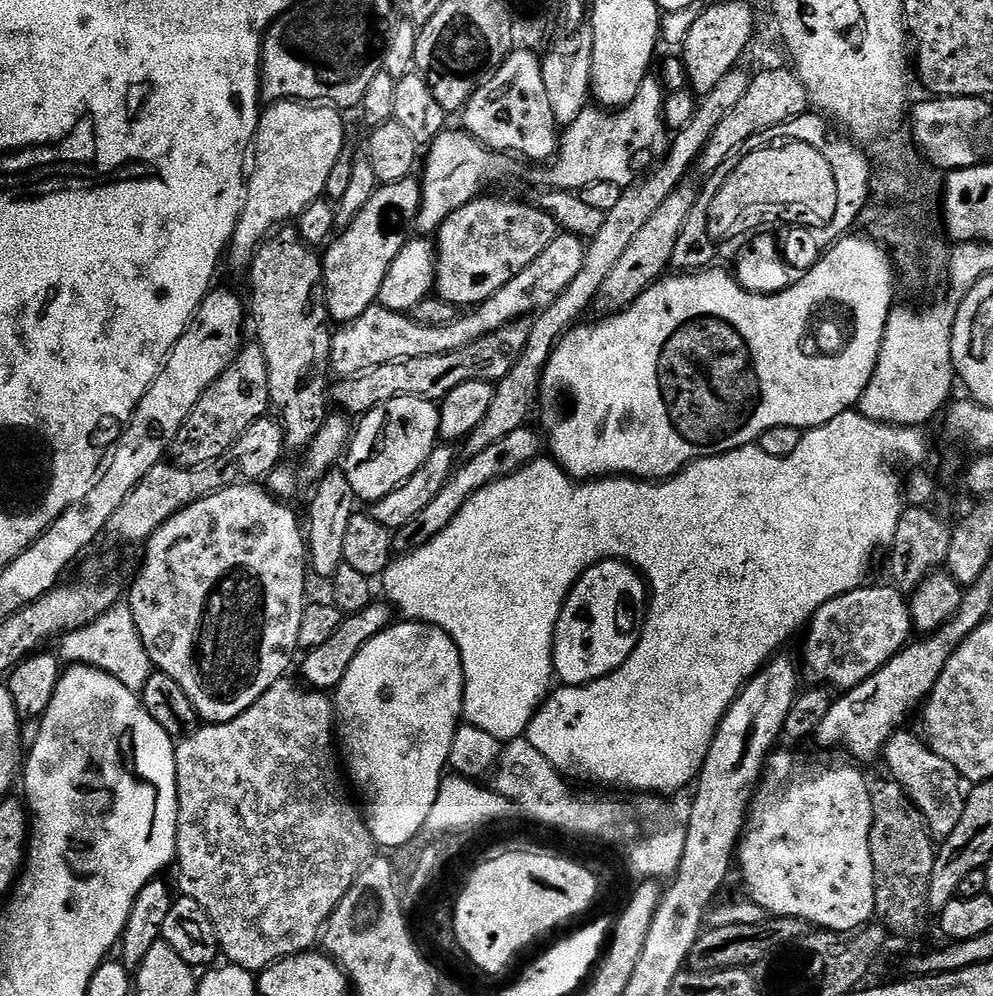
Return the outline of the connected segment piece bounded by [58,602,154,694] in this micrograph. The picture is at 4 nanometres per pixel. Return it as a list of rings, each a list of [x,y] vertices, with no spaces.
[[[117,602],[113,608],[106,610],[106,614],[102,614],[102,618],[67,632],[59,637],[58,644],[58,655],[65,665],[88,664],[110,674],[122,682],[122,686],[137,694],[144,689],[154,671],[152,659],[150,654],[146,654],[142,634],[138,634],[138,626],[134,626],[134,614],[127,602]]]

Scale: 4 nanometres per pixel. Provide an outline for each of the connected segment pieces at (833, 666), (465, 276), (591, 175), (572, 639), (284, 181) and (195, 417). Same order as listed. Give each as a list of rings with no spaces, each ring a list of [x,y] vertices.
[[[861,586],[826,602],[813,614],[806,625],[808,633],[804,636],[804,664],[808,672],[820,686],[831,686],[836,690],[847,690],[868,680],[904,645],[913,639],[912,610],[905,593],[895,586],[888,588],[868,588]]]
[[[477,198],[462,206],[462,210],[454,210],[454,214],[450,214],[446,222],[442,222],[439,232],[434,236],[436,253],[434,292],[440,299],[457,306],[463,304],[475,306],[490,298],[498,290],[502,290],[506,282],[522,274],[522,270],[526,270],[526,266],[530,266],[530,262],[534,262],[534,258],[538,258],[542,250],[546,250],[546,246],[550,246],[550,242],[554,242],[558,235],[557,222],[539,206],[531,208],[530,205],[519,204],[516,200],[484,199]]]
[[[649,78],[642,82],[634,102],[630,102],[626,108],[619,110],[601,110],[596,106],[584,108],[578,114],[578,118],[574,118],[574,122],[563,129],[560,146],[556,149],[554,159],[545,167],[549,168],[545,170],[544,176],[540,172],[534,173],[533,182],[540,184],[545,180],[549,189],[573,194],[598,182],[616,184],[622,190],[637,183],[653,165],[663,160],[664,155],[668,153],[670,129],[664,122],[665,95],[659,79]]]
[[[604,560],[588,568],[576,580],[576,584],[567,589],[559,605],[560,617],[556,620],[556,629],[550,633],[552,641],[552,670],[555,679],[561,685],[589,684],[603,676],[609,676],[638,646],[640,630],[644,626],[646,609],[650,603],[650,588],[643,576],[623,560]]]
[[[295,100],[272,102],[261,111],[254,159],[246,180],[244,209],[230,245],[230,256],[232,252],[232,260],[241,270],[251,265],[260,245],[277,231],[278,226],[295,221],[310,202],[325,195],[326,178],[330,178],[334,162],[338,162],[346,147],[344,120],[339,115],[343,116],[335,107]]]
[[[245,343],[231,366],[200,395],[198,406],[190,410],[190,418],[182,422],[170,449],[171,463],[179,468],[193,468],[222,458],[246,429],[269,415],[271,402],[266,354],[262,354],[259,344]]]

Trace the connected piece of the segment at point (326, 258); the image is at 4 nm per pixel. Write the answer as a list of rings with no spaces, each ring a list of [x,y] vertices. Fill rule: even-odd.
[[[412,176],[393,184],[380,184],[370,202],[327,245],[328,253],[322,256],[324,297],[328,300],[329,317],[337,325],[352,324],[379,301],[382,282],[386,282],[394,258],[408,243],[408,228],[410,232],[410,225],[420,213],[420,186],[421,181]]]

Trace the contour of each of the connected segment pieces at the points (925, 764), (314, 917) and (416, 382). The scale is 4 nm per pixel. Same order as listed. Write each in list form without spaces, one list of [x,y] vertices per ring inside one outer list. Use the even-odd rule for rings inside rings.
[[[897,730],[888,740],[882,753],[883,763],[886,762],[892,767],[891,779],[898,781],[918,806],[933,841],[942,842],[947,836],[954,834],[954,826],[962,822],[966,799],[966,788],[963,788],[965,785],[958,769],[950,766],[946,758],[938,755],[925,741],[923,744],[914,733],[904,731]]]
[[[285,678],[274,682],[274,686],[270,686],[270,690],[266,690],[266,694],[262,694],[262,698],[254,702],[254,706],[238,714],[238,718],[221,724],[205,723],[187,740],[181,740],[176,744],[178,834],[174,869],[176,868],[175,883],[178,885],[179,895],[194,898],[194,902],[198,902],[198,906],[202,906],[206,914],[210,914],[210,922],[214,922],[223,959],[229,964],[242,966],[253,974],[263,972],[276,960],[285,960],[288,956],[297,956],[299,952],[309,951],[315,945],[312,943],[315,940],[317,943],[321,939],[324,926],[338,906],[338,902],[342,902],[350,886],[368,867],[374,856],[374,841],[368,829],[367,819],[359,807],[355,808],[352,805],[352,800],[344,789],[345,777],[338,763],[337,749],[333,747],[336,727],[336,709],[333,701],[323,692],[309,690],[299,683],[291,684],[290,680]]]
[[[524,322],[507,324],[502,326],[502,330],[494,330],[482,338],[478,338],[478,342],[470,342],[470,346],[462,346],[462,350],[452,350],[450,354],[426,354],[422,358],[395,360],[386,362],[382,366],[374,366],[370,370],[360,373],[359,376],[337,379],[330,388],[331,403],[335,407],[337,404],[341,408],[337,409],[349,417],[362,418],[370,410],[374,410],[394,398],[405,396],[406,398],[422,398],[439,402],[446,398],[446,394],[450,394],[450,390],[454,390],[454,386],[463,386],[466,382],[486,382],[494,386],[499,380],[506,378],[506,374],[510,374],[510,370],[514,367],[514,362],[518,362],[518,354],[522,354],[522,346],[526,346],[528,330],[529,325]]]

